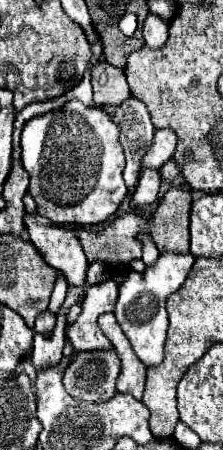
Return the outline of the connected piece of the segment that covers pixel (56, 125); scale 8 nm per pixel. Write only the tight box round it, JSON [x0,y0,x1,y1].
[21,100,127,228]

